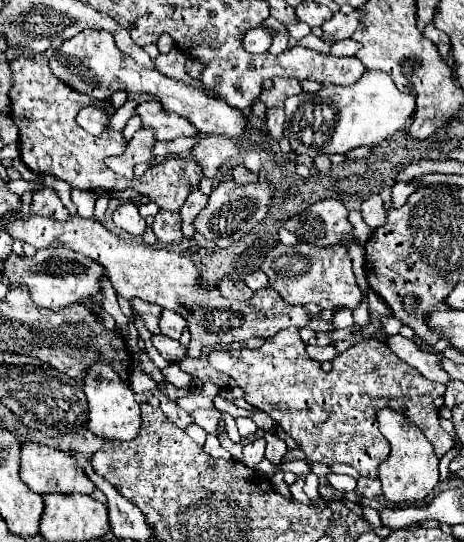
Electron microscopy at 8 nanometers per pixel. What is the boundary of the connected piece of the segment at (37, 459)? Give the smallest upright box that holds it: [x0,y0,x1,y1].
[19,443,95,495]

